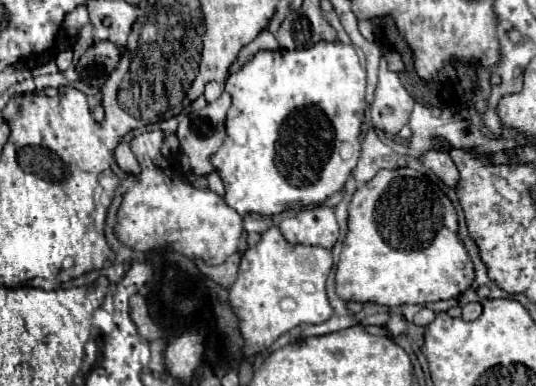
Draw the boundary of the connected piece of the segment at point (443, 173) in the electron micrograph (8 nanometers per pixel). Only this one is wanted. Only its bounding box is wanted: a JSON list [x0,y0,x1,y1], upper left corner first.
[421,151,459,187]

